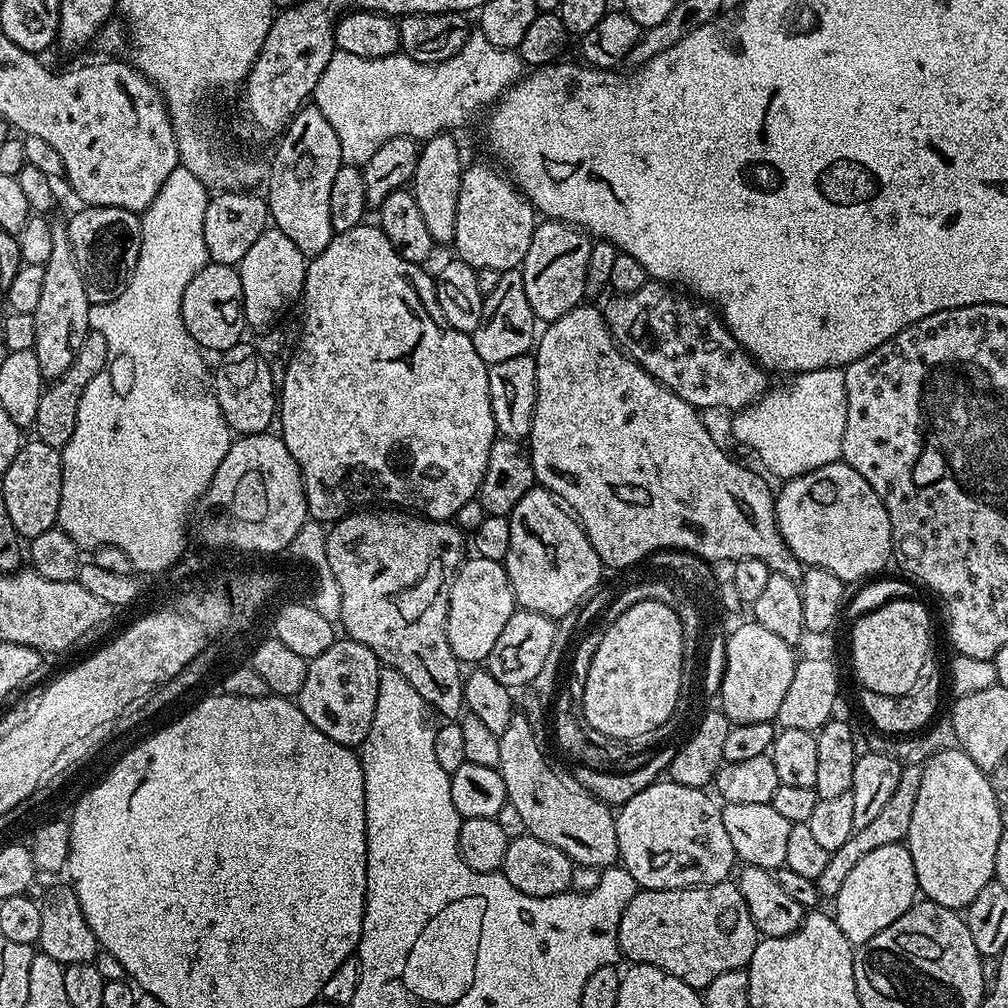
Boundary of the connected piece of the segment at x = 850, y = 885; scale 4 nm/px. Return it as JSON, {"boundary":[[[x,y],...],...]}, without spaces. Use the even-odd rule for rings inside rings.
{"boundary":[[[907,843],[878,846],[878,850],[870,850],[870,854],[858,858],[858,866],[854,866],[846,882],[842,882],[842,890],[838,890],[834,898],[834,919],[850,943],[854,946],[865,944],[874,938],[874,934],[898,922],[898,918],[902,918],[917,900],[914,858],[910,858]]]}

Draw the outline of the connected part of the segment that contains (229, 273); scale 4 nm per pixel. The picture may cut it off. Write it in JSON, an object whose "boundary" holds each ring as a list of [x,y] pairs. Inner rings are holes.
{"boundary":[[[211,262],[198,270],[182,294],[182,322],[186,322],[186,330],[190,330],[194,342],[209,353],[223,354],[241,343],[243,336],[240,335],[246,332],[246,325],[239,271],[231,264]]]}

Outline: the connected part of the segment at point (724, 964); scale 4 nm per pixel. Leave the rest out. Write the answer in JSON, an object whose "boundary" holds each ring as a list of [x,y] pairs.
{"boundary":[[[732,882],[695,888],[649,888],[637,891],[618,922],[620,956],[632,964],[652,964],[692,988],[707,988],[718,974],[747,969],[758,943],[754,918]]]}

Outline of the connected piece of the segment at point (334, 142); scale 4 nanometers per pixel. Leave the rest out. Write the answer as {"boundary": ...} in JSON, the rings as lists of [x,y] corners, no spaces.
{"boundary":[[[304,106],[288,121],[280,138],[272,156],[272,169],[269,167],[266,172],[268,215],[274,227],[286,234],[305,258],[311,258],[322,254],[334,235],[330,222],[330,185],[342,163],[338,134],[334,134],[330,122],[322,118],[317,108]]]}

